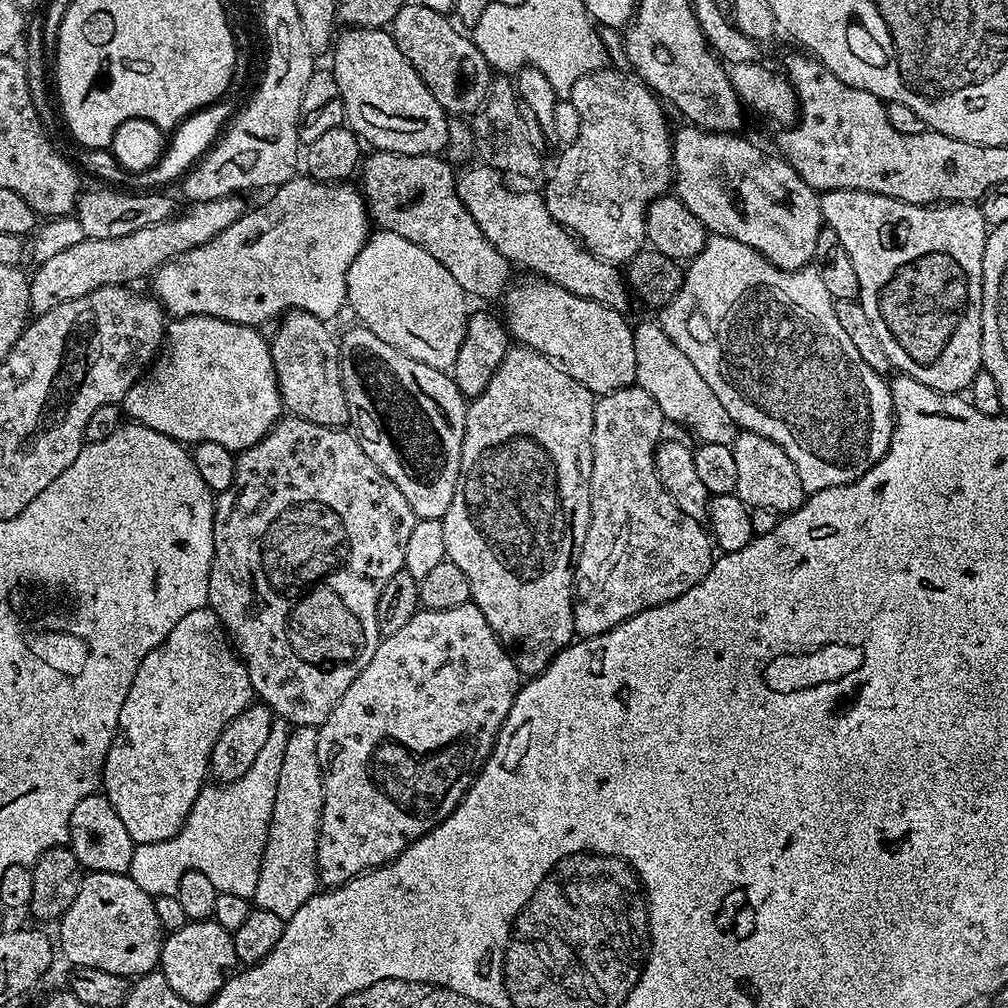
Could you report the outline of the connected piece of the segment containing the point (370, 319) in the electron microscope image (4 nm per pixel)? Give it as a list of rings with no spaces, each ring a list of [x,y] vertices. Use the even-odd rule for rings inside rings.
[[[376,230],[369,235],[368,240],[358,250],[358,258],[350,262],[350,270],[346,278],[348,287],[349,309],[356,311],[356,316],[361,325],[369,328],[382,342],[390,342],[402,354],[422,362],[426,366],[451,370],[458,358],[458,350],[462,347],[462,338],[466,334],[468,317],[470,315],[469,297],[458,286],[458,278],[438,262],[438,258],[430,258],[422,246],[414,242],[406,242],[393,232]]]

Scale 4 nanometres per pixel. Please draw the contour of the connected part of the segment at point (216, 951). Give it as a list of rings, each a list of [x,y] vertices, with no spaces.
[[[211,918],[193,920],[182,926],[182,930],[167,933],[160,945],[158,970],[166,978],[166,982],[170,982],[171,988],[177,994],[182,994],[182,998],[186,998],[189,1006],[207,1006],[237,968],[232,933],[218,926],[218,922]]]

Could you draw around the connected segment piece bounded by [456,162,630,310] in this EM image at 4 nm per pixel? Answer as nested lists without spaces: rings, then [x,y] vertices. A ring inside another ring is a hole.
[[[477,163],[477,168],[460,172],[456,189],[474,222],[490,241],[513,265],[528,268],[529,273],[578,294],[582,298],[596,300],[617,310],[627,309],[630,289],[621,269],[607,260],[600,260],[588,251],[567,228],[546,210],[544,197],[539,191],[515,192],[507,188],[505,177],[489,164]]]

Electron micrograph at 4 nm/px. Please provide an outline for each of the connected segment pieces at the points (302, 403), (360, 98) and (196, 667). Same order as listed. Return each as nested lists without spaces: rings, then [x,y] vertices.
[[[303,308],[283,313],[279,324],[280,329],[270,336],[270,343],[283,407],[293,416],[318,422],[318,426],[345,427],[350,420],[350,409],[342,386],[340,345],[337,337],[332,337],[328,329],[331,327]]]
[[[345,27],[335,37],[330,70],[342,94],[344,119],[365,145],[381,152],[434,156],[445,151],[450,139],[449,113],[438,106],[426,82],[398,50],[391,31]]]
[[[205,606],[186,614],[142,662],[118,714],[116,737],[104,759],[102,792],[114,806],[133,845],[166,842],[186,822],[200,791],[210,776],[214,742],[242,710],[253,703],[250,674],[215,612]]]

